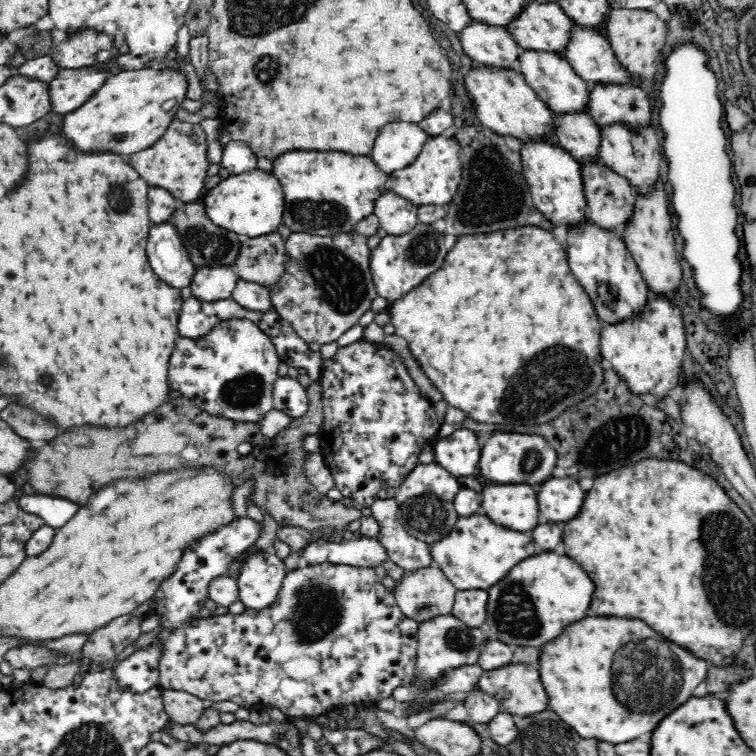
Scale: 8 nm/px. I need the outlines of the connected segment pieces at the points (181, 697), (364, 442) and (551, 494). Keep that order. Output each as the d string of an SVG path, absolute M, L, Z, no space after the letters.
M166 689L163 699L169 717L178 725L193 725L204 714L209 704L186 690Z
M364 338L339 347L334 356L323 359L320 381L324 402L321 454L335 479L336 487L359 508L369 507L378 499L395 497L408 472L417 466L420 452L432 446L438 438L441 420L433 404L412 380L400 355L384 344L371 343Z
M552 478L548 480L548 484L542 486L542 492L538 496L540 496L540 510L546 520L570 522L580 514L586 492L572 478L564 480Z

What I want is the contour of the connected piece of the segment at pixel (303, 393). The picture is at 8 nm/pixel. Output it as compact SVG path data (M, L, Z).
M278 377L273 396L275 409L283 411L293 420L303 419L310 410L308 388L304 388L297 378Z

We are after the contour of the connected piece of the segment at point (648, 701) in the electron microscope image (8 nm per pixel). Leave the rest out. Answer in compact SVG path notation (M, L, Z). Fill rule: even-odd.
M588 616L580 620L580 624L572 624L564 636L542 650L540 658L540 674L550 696L550 706L560 714L560 718L576 728L580 736L612 744L622 744L652 732L652 728L656 728L656 724L666 716L666 710L672 712L676 704L684 704L694 694L696 687L706 680L708 669L700 658L668 644L668 640L660 640L660 636L656 636L656 632L642 620L602 616Z

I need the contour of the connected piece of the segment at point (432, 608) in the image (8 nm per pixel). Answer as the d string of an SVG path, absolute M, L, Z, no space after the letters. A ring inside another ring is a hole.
M435 565L421 568L416 572L407 571L402 580L396 584L394 591L395 599L401 611L406 616L412 617L421 623L440 615L452 614L458 588L444 574L443 569Z

